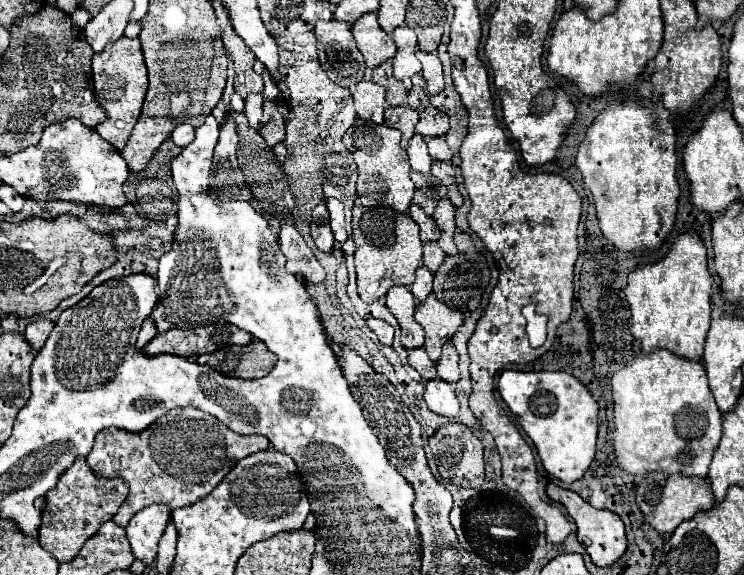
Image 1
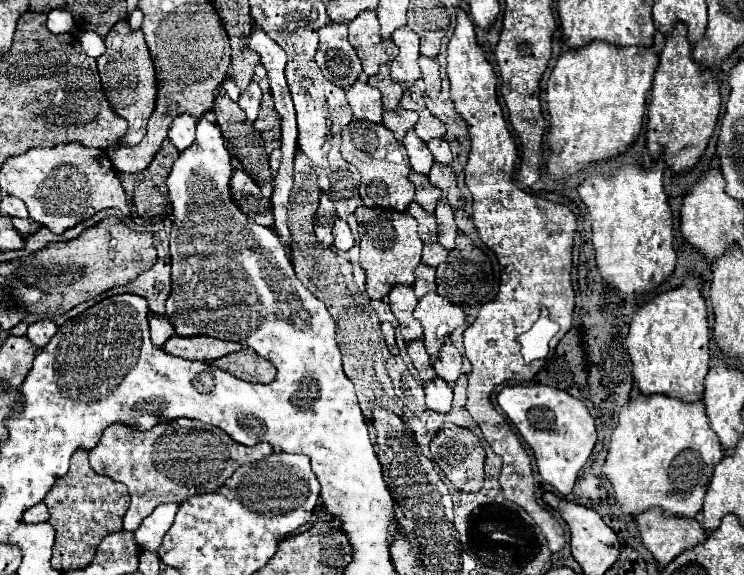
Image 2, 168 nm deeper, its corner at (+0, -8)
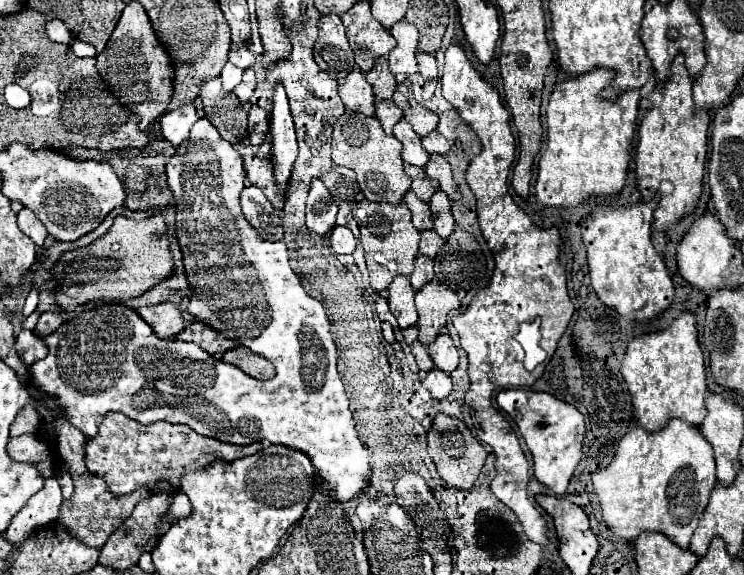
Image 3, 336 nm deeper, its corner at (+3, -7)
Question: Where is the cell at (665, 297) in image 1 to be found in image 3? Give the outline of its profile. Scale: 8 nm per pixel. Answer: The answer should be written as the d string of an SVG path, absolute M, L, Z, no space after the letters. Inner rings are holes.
M692 313L680 315L666 331L636 337L628 343L622 361L622 377L628 385L638 425L654 433L666 427L672 419L686 419L690 425L700 427L706 415L706 367L704 355L698 345L696 317Z

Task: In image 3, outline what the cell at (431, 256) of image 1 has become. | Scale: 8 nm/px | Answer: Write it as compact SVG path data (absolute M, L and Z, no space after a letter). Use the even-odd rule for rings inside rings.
M422 231L422 241L420 241L420 253L428 255L428 257L436 257L436 253L442 249L444 239L440 239L440 235L436 235L436 231Z

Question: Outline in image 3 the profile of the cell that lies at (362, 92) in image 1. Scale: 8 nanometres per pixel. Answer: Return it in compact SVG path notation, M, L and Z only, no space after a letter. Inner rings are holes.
M358 71L348 73L338 85L340 99L350 111L358 111L364 115L374 115L374 91L366 77Z

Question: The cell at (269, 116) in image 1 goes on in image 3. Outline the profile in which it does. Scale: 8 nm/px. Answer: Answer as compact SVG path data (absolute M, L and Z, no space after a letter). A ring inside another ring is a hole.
M252 105L248 111L248 141L250 145L260 145L270 131L268 113L262 107Z

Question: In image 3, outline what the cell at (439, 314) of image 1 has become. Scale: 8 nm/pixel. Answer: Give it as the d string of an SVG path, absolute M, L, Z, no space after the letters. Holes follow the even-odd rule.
M432 279L416 293L416 309L420 315L418 341L430 345L446 327L448 313L460 309L460 299L454 291L440 285L438 279Z

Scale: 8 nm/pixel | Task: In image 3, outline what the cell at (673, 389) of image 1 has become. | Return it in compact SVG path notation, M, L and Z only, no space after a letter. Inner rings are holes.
M672 419L656 433L648 433L634 423L616 447L610 467L592 475L606 527L628 543L644 531L652 531L664 533L680 549L686 549L716 485L712 445L704 441L698 427Z

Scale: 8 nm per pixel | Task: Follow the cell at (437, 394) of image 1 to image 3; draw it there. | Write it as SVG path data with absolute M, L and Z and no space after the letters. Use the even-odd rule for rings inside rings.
M430 369L424 379L422 379L422 385L432 393L434 399L446 399L452 391L452 381L450 381L450 375L440 371L440 369Z

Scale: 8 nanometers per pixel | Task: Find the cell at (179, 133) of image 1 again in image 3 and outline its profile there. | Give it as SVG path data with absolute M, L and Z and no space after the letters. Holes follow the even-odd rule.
M182 105L174 111L166 111L160 119L160 129L164 139L168 139L174 147L178 147L186 137L190 127L198 121L194 105Z

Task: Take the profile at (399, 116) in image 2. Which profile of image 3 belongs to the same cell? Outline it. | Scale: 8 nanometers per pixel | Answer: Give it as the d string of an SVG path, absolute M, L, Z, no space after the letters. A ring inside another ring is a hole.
M376 99L376 117L380 119L384 131L390 135L392 127L402 119L402 109L394 105L394 101L390 99Z

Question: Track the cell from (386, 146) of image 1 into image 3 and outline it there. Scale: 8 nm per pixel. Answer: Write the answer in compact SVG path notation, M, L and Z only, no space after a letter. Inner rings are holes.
M344 113L336 121L330 145L332 145L332 161L336 165L350 167L356 173L358 185L360 185L360 189L368 201L388 201L388 203L396 205L402 201L404 193L410 189L410 177L404 173L404 165L402 165L402 157L400 157L400 153L402 153L400 141L394 135L386 135L376 117L366 117L360 113Z

